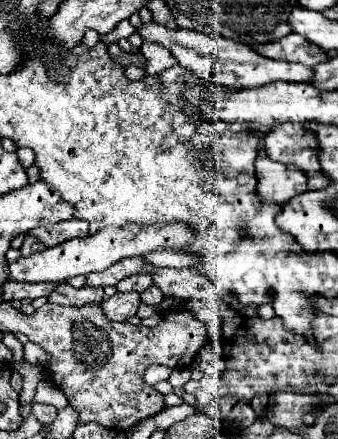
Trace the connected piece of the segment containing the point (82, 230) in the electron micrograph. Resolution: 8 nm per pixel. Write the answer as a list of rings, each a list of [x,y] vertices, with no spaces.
[[[73,217],[73,219],[67,219],[67,221],[51,223],[49,229],[37,227],[31,233],[41,243],[45,243],[45,247],[55,247],[55,245],[69,241],[69,239],[75,239],[75,237],[87,237],[89,235],[89,223]]]

